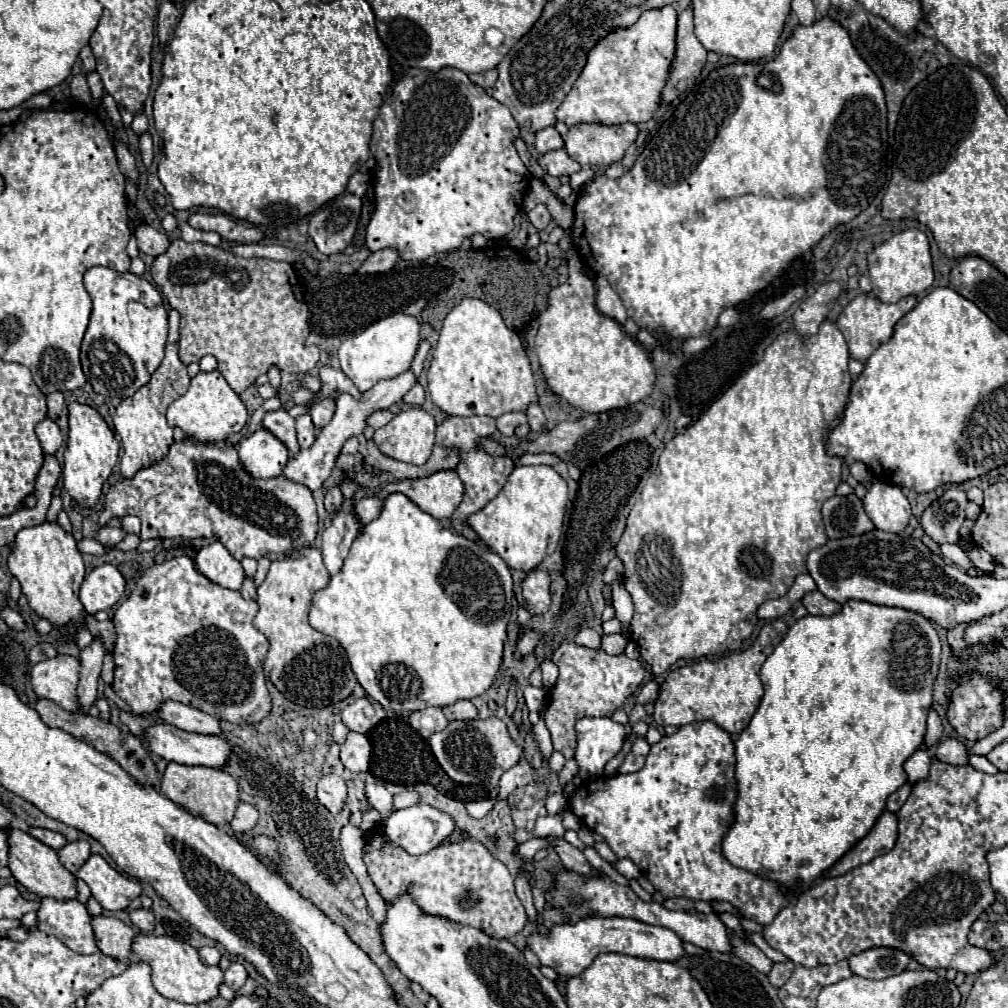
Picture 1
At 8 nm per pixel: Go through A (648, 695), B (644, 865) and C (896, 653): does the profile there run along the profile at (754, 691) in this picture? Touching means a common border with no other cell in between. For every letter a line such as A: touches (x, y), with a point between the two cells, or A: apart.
A: touches (657, 695)
B: touches (713, 722)
C: touches (761, 683)

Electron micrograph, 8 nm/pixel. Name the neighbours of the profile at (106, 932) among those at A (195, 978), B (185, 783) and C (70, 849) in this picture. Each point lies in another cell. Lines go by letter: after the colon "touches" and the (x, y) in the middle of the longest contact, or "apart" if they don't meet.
A: touches (131, 946)
B: apart
C: apart

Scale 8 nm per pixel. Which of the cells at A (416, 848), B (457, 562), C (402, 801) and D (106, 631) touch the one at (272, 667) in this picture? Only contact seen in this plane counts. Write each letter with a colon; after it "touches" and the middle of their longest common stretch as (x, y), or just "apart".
A: apart
B: touches (328, 634)
C: apart
D: apart

